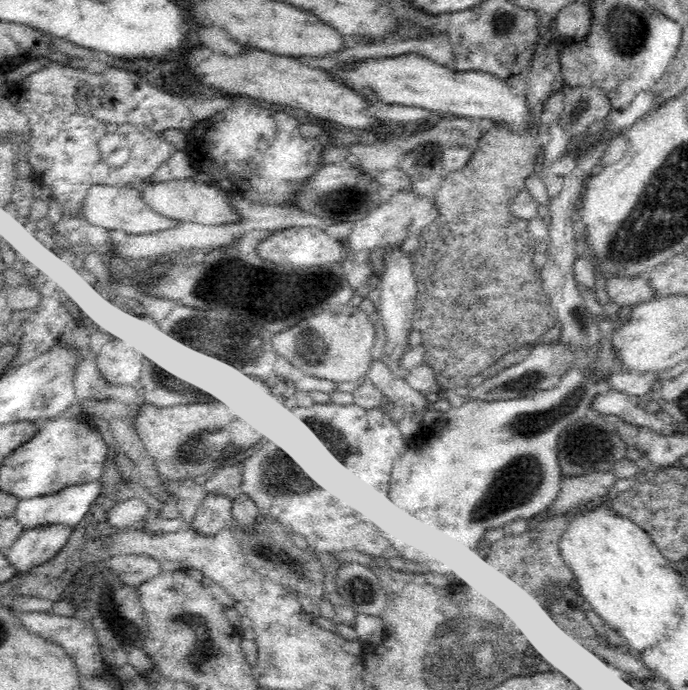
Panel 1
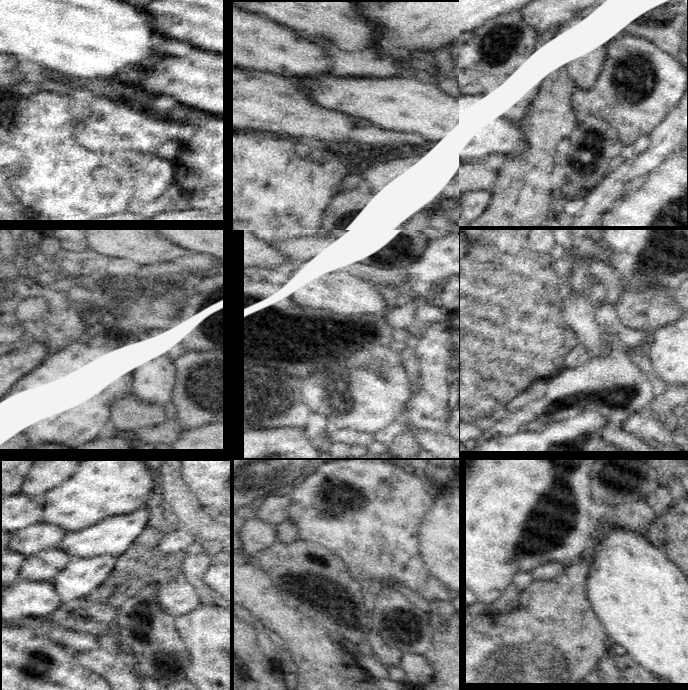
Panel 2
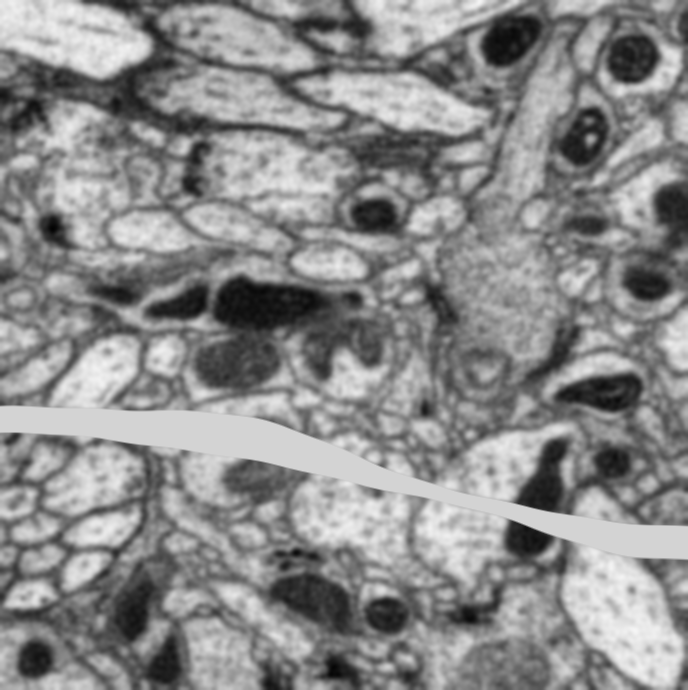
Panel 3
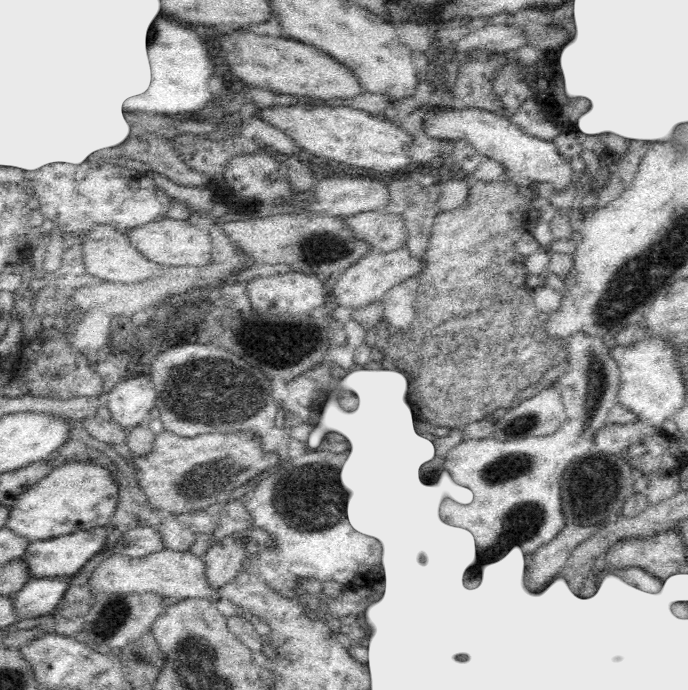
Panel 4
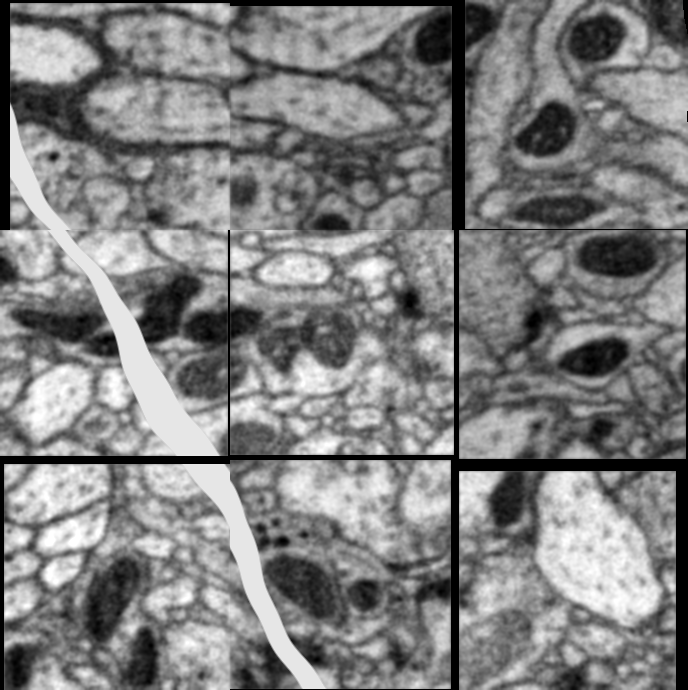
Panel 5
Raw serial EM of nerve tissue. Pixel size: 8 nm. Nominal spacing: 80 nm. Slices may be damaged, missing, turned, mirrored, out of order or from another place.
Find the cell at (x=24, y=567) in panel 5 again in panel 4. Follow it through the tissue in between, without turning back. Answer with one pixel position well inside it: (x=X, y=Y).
(x=6, y=580)

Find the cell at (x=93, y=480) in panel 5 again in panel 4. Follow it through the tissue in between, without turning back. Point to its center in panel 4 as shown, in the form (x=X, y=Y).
(x=78, y=496)

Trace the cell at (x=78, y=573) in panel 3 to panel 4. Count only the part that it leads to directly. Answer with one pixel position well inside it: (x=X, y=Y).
(x=39, y=597)

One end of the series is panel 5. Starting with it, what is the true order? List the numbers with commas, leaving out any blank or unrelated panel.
5, 3, 2, 1, 4

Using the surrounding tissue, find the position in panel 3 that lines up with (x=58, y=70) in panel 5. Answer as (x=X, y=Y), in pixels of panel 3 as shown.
(x=95, y=51)

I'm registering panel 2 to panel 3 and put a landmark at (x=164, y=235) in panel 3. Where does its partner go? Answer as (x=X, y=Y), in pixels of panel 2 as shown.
(x=153, y=243)

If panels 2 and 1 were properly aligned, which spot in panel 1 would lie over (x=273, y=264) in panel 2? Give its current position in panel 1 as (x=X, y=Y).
(x=255, y=227)

